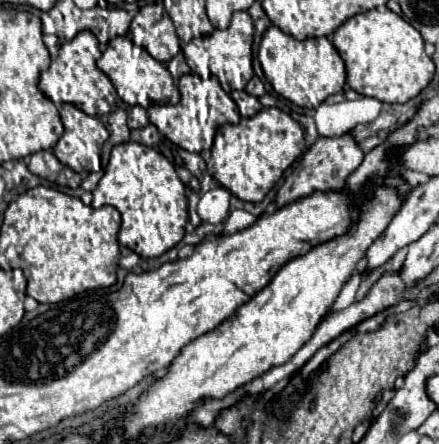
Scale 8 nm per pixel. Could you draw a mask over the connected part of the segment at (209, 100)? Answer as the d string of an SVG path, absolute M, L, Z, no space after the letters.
M185 74L179 80L179 92L181 92L181 100L175 106L153 104L147 108L147 114L149 114L149 122L153 126L157 126L157 130L167 140L181 146L187 152L209 150L213 146L213 136L215 136L219 126L237 124L241 120L237 104L221 88L221 84L219 84L219 80L215 80L215 76L203 80L197 74Z

